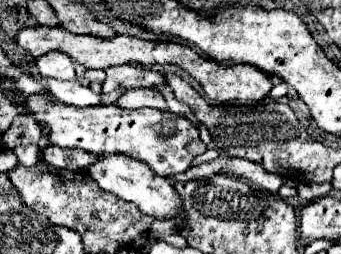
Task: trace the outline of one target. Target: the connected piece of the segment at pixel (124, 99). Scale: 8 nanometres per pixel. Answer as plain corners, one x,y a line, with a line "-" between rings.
130,89
130,91
126,91
126,95
122,95
116,101
116,105
126,107
126,109
154,107
154,109
160,109
160,111
168,111
166,99
156,89

